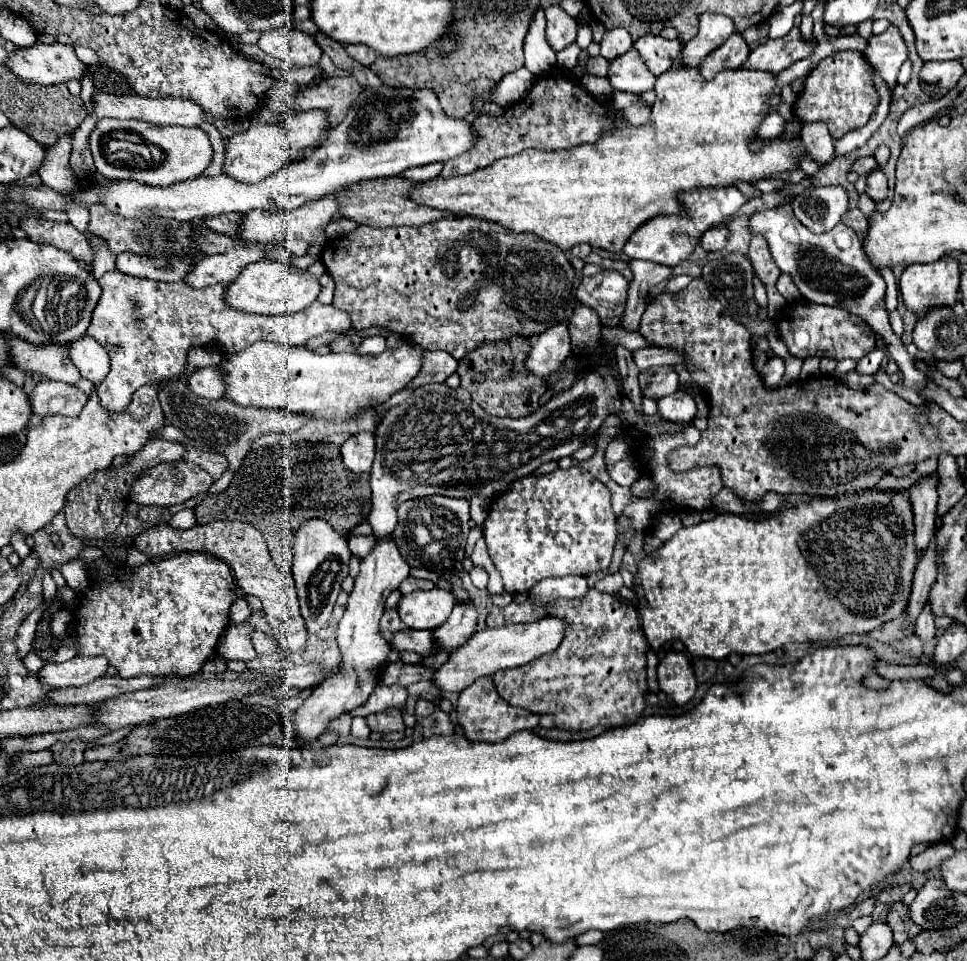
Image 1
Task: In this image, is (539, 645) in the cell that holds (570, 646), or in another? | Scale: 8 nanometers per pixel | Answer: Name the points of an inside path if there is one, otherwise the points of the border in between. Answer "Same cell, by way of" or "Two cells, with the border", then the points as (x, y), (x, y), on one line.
Two cells, with the border (563, 619), (567, 620), (568, 629), (557, 650), (548, 655), (543, 655), (539, 660), (534, 660), (521, 666)

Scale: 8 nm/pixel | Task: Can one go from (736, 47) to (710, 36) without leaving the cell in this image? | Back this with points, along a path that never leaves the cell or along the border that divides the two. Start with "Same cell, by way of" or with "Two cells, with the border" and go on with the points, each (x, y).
Two cells, with the border (698, 69), (711, 51), (715, 51), (732, 34), (735, 34)

